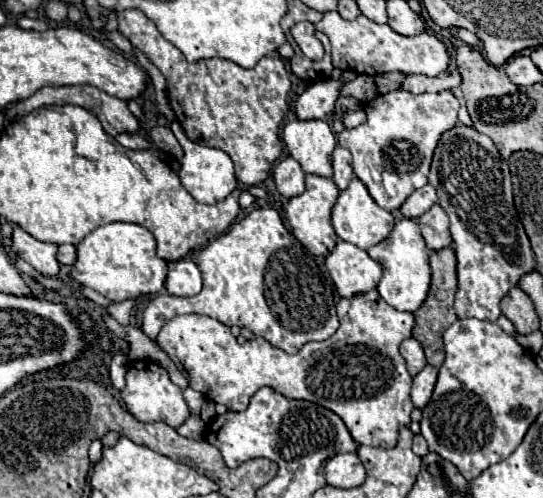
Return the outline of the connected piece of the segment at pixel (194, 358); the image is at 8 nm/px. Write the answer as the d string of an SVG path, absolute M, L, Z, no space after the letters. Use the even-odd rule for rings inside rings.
M376 290L366 294L356 294L352 298L342 298L336 304L340 328L324 342L308 342L300 352L286 354L280 348L274 348L266 340L254 338L238 344L236 338L230 334L228 326L212 320L210 316L188 314L176 316L164 324L158 344L170 356L170 360L184 372L188 386L206 396L216 404L224 404L232 412L242 412L248 408L250 398L258 388L272 388L286 398L308 400L320 404L332 412L336 412L344 424L348 426L352 438L362 446L380 446L380 448L394 448L398 442L398 434L404 426L410 426L410 412L414 404L410 400L412 376L406 370L406 360L400 356L400 344L412 336L414 316L410 312L398 312L392 306L380 300Z

